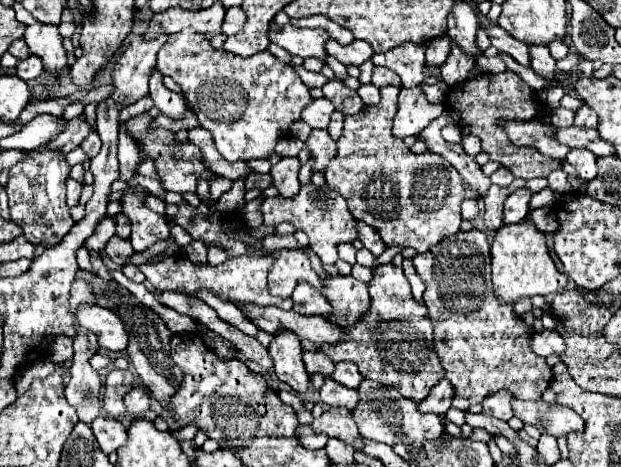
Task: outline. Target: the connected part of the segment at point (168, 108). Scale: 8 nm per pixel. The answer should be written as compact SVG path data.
M154 70L154 74L150 76L150 98L154 100L154 106L172 120L182 120L184 114L188 112L188 104L184 96L170 92L162 84L162 74L158 74L158 70Z

